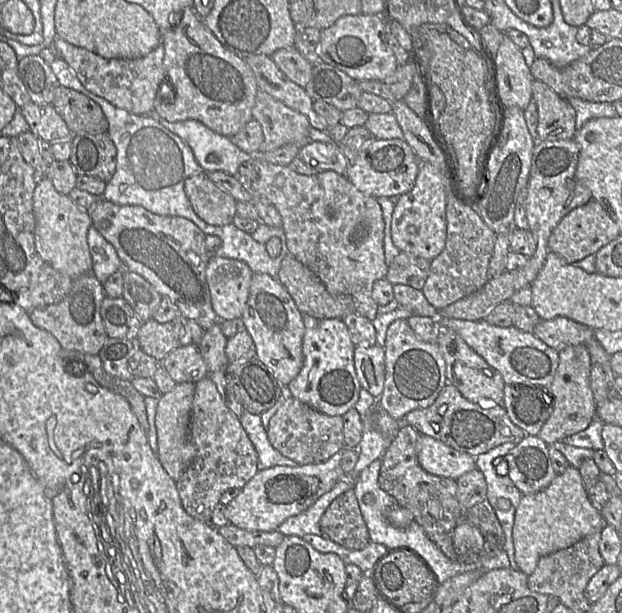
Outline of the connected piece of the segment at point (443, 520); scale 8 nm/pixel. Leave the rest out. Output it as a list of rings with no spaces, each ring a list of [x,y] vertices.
[[[404,424],[382,456],[378,483],[382,490],[393,496],[397,503],[407,508],[426,536],[451,560],[460,563],[472,563],[479,559],[479,554],[456,553],[453,536],[459,524],[471,524],[478,528],[482,535],[493,534],[504,543],[504,534],[495,512],[489,502],[484,500],[469,510],[463,509],[457,499],[457,483],[452,478],[442,477],[426,472],[419,464],[417,457],[417,439],[420,433],[412,426]]]

